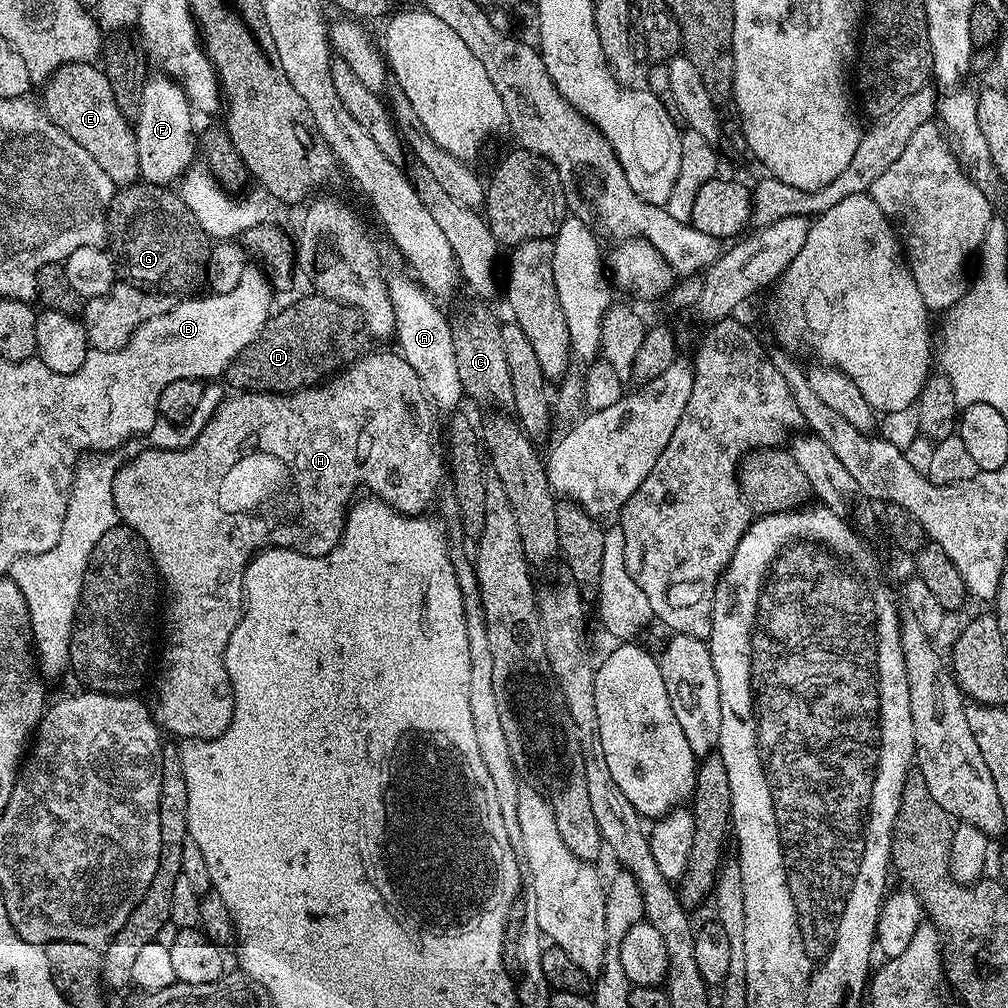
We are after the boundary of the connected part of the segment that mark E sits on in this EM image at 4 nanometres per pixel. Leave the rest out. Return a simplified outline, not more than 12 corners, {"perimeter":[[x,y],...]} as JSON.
{"perimeter":[[95,63],[63,64],[44,112],[125,188],[140,180],[133,121]]}

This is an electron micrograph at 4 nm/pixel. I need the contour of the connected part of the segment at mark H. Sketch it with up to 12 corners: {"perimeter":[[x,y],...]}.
{"perimeter":[[414,366],[230,397],[121,463],[168,633],[152,719],[228,729],[265,548],[330,554],[360,483],[404,516],[440,460]]}

